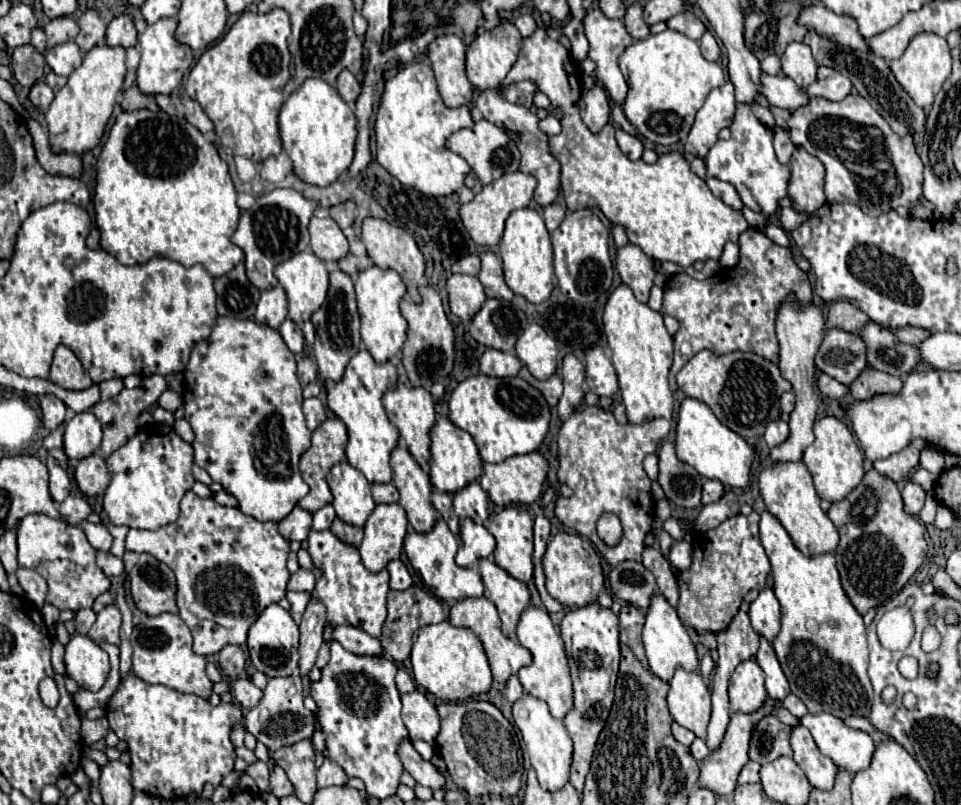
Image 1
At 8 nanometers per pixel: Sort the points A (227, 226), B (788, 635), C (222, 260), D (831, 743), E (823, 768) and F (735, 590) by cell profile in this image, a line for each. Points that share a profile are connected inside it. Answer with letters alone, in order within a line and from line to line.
A C
B
D
E
F

